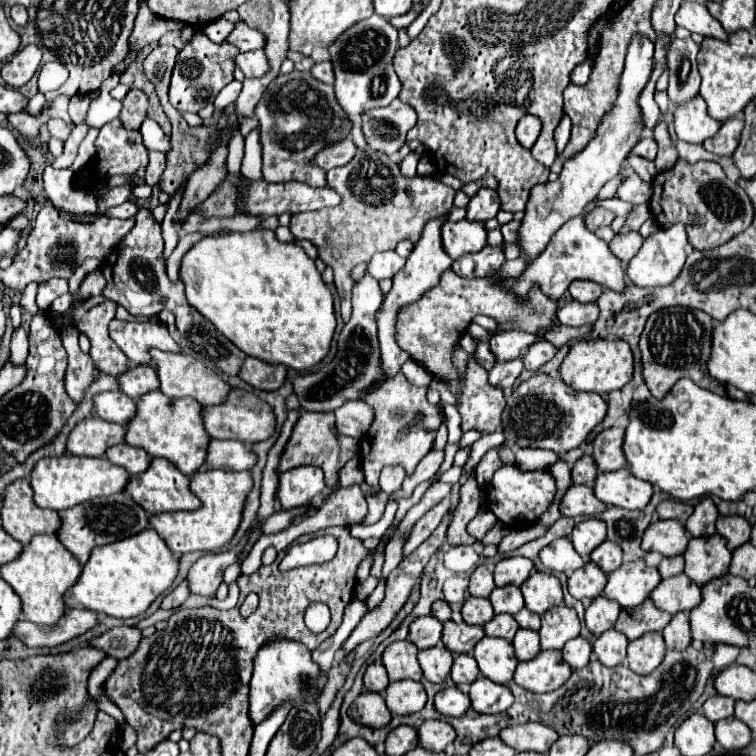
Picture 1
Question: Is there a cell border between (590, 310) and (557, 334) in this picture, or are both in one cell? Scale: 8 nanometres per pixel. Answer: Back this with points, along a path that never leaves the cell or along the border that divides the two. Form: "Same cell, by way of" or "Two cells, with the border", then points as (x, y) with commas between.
Two cells, with the border (556, 322), (560, 324), (565, 324), (566, 326), (573, 327), (591, 325)

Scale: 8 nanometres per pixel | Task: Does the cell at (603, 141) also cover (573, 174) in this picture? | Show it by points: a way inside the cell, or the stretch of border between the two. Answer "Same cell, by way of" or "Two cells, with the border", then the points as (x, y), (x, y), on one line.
Same cell, by way of (603, 156)

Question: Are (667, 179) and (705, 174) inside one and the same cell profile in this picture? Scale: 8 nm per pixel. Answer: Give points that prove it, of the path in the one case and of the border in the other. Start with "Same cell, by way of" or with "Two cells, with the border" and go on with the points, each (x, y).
Same cell, by way of (687, 190)

